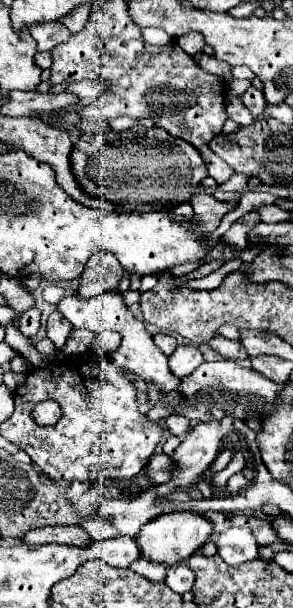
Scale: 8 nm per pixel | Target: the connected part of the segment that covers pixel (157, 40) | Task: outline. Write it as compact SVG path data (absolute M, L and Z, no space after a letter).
M148 27L148 29L142 29L142 35L148 43L154 43L154 45L164 45L170 41L170 35L164 33L162 29L156 29L156 27Z

